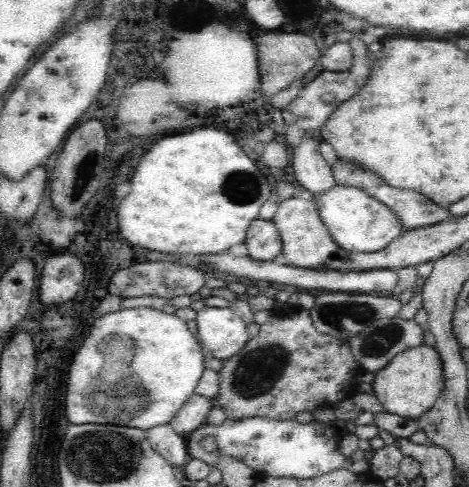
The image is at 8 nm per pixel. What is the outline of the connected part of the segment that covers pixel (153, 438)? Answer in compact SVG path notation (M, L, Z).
M170 423L159 424L145 430L148 443L170 465L184 467L189 462L188 446L184 435L178 434Z

